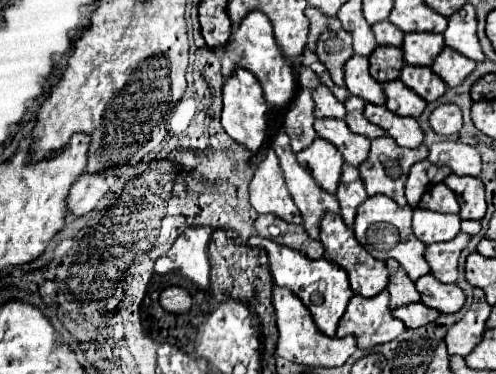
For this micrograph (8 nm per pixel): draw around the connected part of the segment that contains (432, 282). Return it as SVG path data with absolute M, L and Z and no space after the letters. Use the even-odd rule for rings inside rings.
M432 274L422 276L416 282L416 290L422 296L422 304L442 314L458 312L464 306L464 292L456 284L442 284Z

